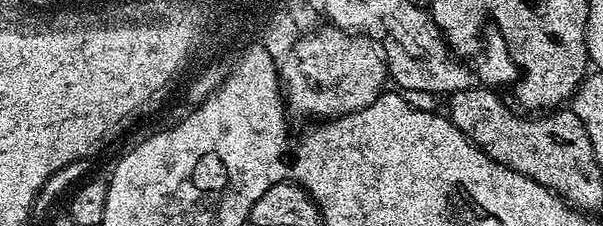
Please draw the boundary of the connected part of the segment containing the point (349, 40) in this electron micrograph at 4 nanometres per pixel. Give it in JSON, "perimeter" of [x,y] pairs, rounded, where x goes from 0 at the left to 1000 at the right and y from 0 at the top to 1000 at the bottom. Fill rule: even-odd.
{"perimeter":[[[531,111],[483,177],[484,212],[461,279],[461,327],[468,372],[468,420],[474,473],[486,513],[512,509],[517,535],[542,535],[582,491],[600,482],[625,451],[638,398],[637,358],[645,345],[637,230],[619,177],[580,137],[567,137],[549,111]]]}

